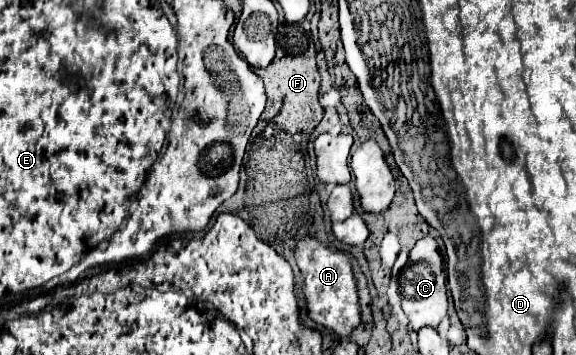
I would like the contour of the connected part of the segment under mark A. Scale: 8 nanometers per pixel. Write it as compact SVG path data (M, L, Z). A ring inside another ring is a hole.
M306 238L298 244L296 262L304 276L304 296L310 318L340 336L350 336L352 328L360 324L360 308L356 294L356 280L352 276L350 256L344 252L332 252L316 238Z

